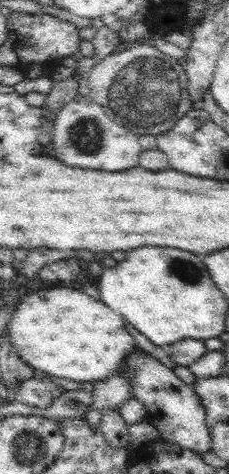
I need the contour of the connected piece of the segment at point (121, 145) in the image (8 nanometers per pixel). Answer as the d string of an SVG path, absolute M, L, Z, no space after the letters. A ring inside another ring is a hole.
M73 95L58 111L49 140L53 145L53 157L71 167L101 169L101 171L125 171L138 167L143 153L138 135L121 127L105 115L104 107L95 103L89 95Z

